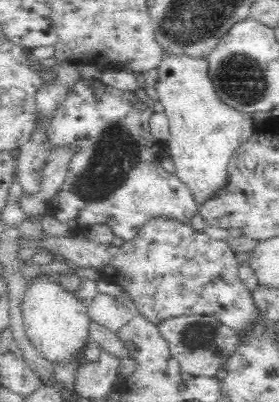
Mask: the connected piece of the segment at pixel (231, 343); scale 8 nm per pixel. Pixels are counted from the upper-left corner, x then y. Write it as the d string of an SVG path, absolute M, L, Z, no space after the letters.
M206 315L172 317L158 325L163 337L167 338L170 344L172 355L180 362L182 371L193 377L206 376L217 379L218 374L227 368L228 362L240 352L242 346L242 337L216 317Z

